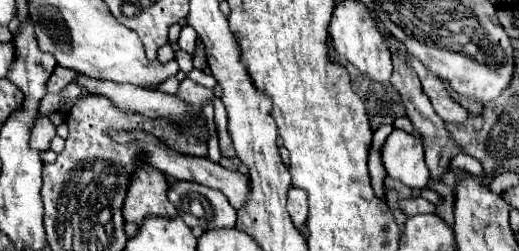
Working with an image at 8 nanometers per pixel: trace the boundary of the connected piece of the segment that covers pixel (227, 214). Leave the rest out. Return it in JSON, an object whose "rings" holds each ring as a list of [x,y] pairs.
{"rings":[[[175,182],[167,196],[189,228],[199,226],[207,232],[235,226],[235,208],[221,192],[213,188],[205,188],[193,182]]]}

